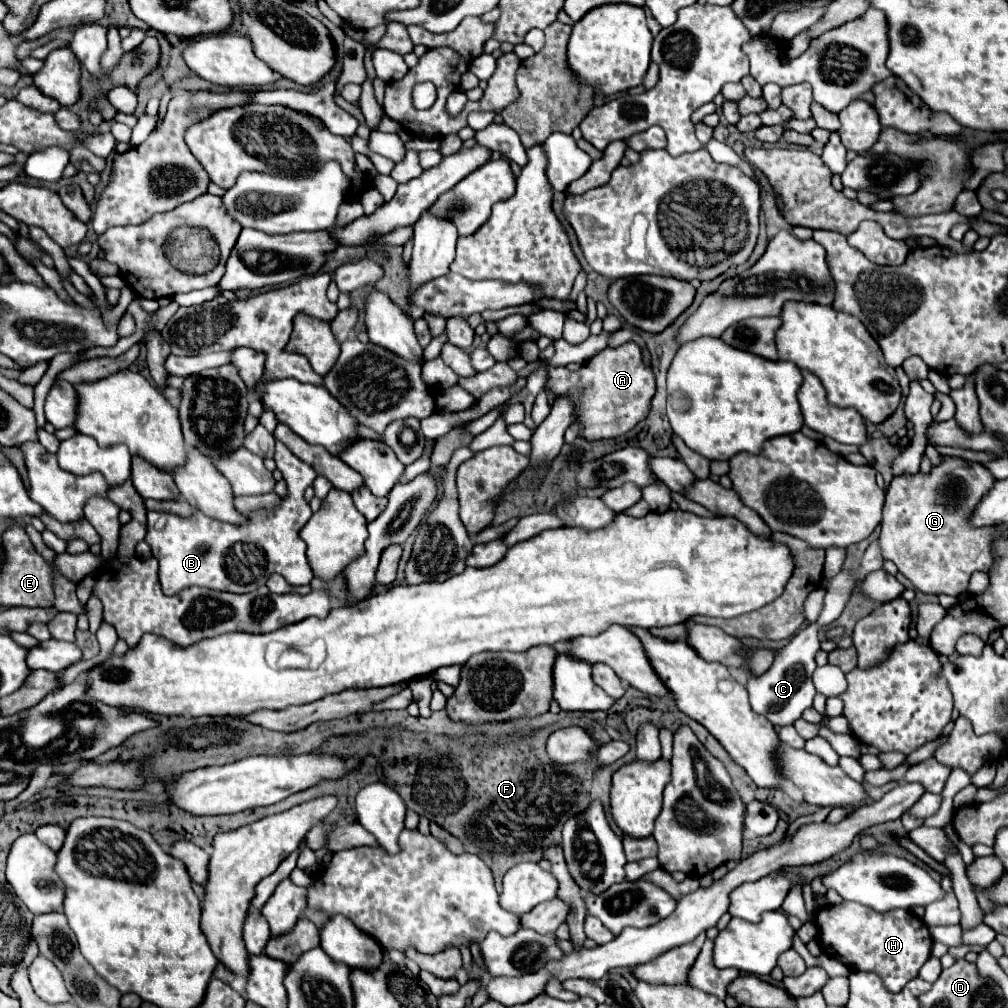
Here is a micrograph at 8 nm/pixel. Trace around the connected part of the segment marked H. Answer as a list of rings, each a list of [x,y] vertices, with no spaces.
[[[856,902],[826,906],[816,914],[816,928],[826,954],[838,958],[850,970],[876,972],[890,992],[900,992],[912,978],[916,978],[932,950],[932,938],[926,924],[910,914],[910,910],[900,908],[876,912]]]

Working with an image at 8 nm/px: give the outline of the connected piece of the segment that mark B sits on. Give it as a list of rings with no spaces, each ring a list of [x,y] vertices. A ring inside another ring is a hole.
[[[276,442],[274,460],[276,460],[276,468],[282,472],[288,492],[286,492],[286,496],[282,496],[280,504],[274,506],[272,510],[246,512],[244,516],[248,518],[248,522],[244,522],[244,524],[234,526],[234,524],[218,522],[214,518],[204,516],[200,510],[196,510],[190,518],[182,518],[182,516],[170,514],[170,512],[148,512],[146,542],[150,544],[154,558],[160,562],[158,578],[160,578],[160,586],[162,586],[164,594],[174,596],[176,592],[180,592],[182,588],[188,588],[188,586],[204,586],[204,588],[212,588],[212,590],[246,594],[246,592],[252,592],[252,590],[264,586],[266,580],[274,572],[282,574],[292,586],[310,584],[310,580],[314,578],[314,572],[306,560],[306,544],[300,538],[300,530],[306,526],[306,522],[312,516],[312,510],[310,510],[308,502],[304,500],[304,490],[306,490],[306,486],[310,486],[314,482],[314,478],[318,474],[306,462],[298,460],[282,442]]]

